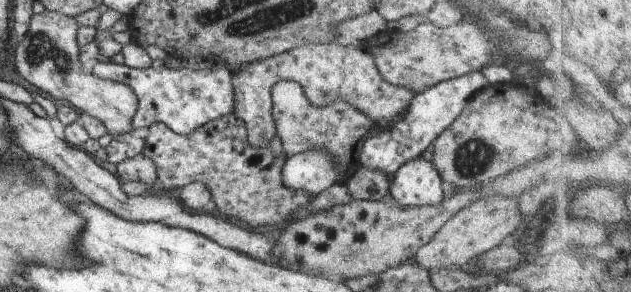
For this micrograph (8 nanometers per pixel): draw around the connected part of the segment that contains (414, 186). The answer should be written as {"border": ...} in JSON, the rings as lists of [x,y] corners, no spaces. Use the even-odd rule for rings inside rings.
{"border":[[[418,158],[397,168],[388,192],[400,206],[437,205],[443,201],[442,186],[433,164]]]}

